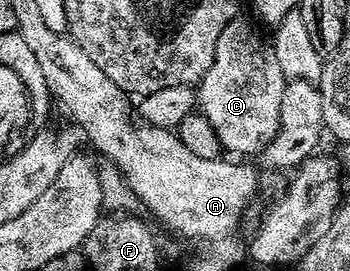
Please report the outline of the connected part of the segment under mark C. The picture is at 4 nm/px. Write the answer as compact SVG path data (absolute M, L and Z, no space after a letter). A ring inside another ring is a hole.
M235 18L224 26L224 34L220 34L220 42L216 42L216 54L212 58L212 66L202 75L196 88L196 104L203 116L212 122L218 140L227 153L239 152L239 157L261 153L267 142L278 132L280 126L280 98L284 98L284 86L287 79L280 70L280 62L276 62L273 47L258 37L258 32L243 18Z

